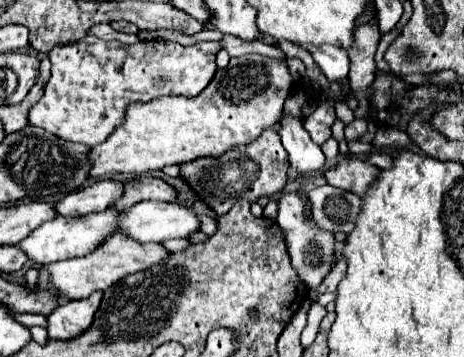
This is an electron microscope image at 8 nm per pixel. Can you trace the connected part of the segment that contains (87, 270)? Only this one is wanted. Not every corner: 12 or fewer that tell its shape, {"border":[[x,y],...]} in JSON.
{"border":[[117,232],[83,258],[47,268],[69,300],[163,264],[163,244]]}

